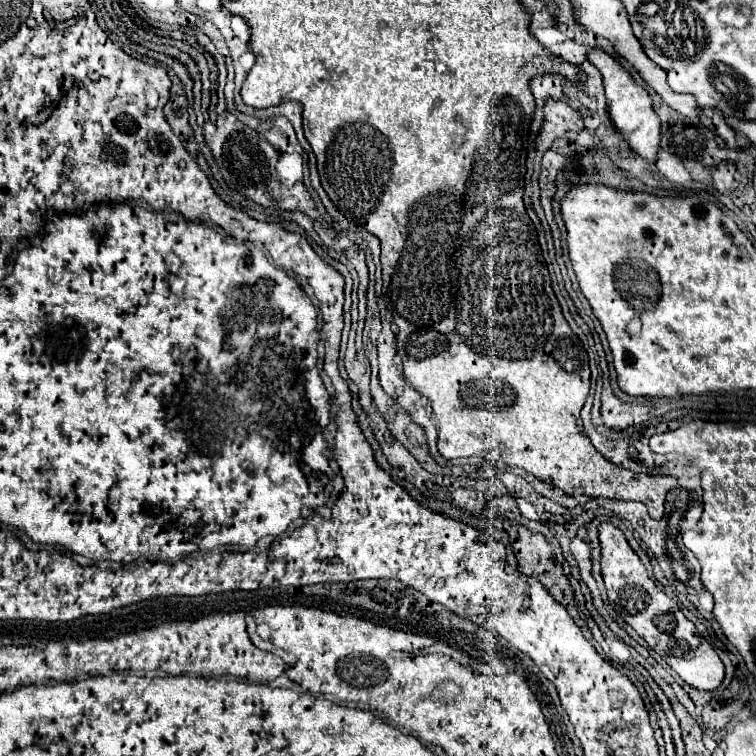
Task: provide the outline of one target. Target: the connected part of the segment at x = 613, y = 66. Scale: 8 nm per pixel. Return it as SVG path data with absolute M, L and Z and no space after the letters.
M592 48L588 52L588 60L602 74L604 90L606 90L606 100L608 100L608 114L612 118L612 124L618 128L618 132L628 142L628 146L632 148L632 152L636 152L638 156L642 156L646 162L656 162L658 160L658 150L660 150L660 118L658 118L658 114L652 108L652 98L602 48Z

